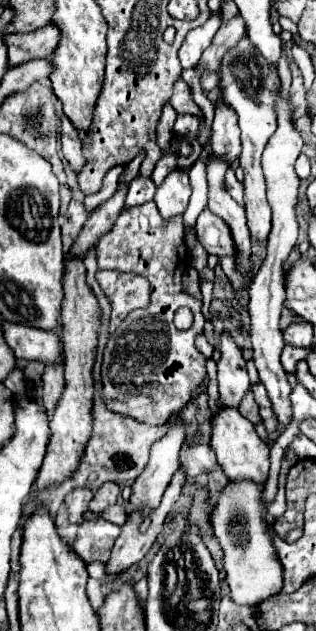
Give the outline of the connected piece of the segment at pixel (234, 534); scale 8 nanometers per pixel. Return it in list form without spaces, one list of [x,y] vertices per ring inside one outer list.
[[[254,480],[228,482],[210,512],[212,530],[224,554],[224,580],[230,586],[232,602],[238,606],[258,606],[260,602],[276,596],[284,586],[284,566],[272,542],[272,520],[266,512],[262,494],[264,484]]]

